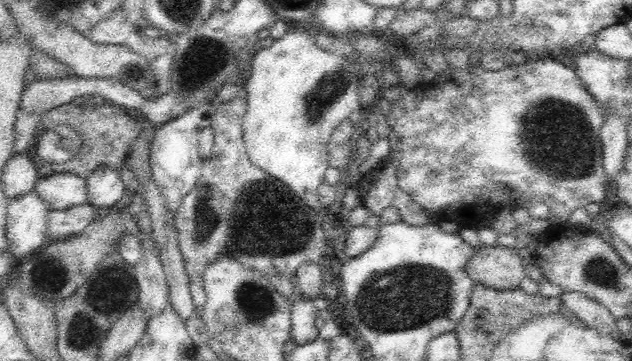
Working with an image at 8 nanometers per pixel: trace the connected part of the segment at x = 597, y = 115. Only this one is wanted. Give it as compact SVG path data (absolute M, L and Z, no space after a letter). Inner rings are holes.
M535 56L528 57L522 65L510 65L497 71L483 70L481 66L472 67L468 63L454 70L447 67L432 82L422 82L411 90L400 92L400 98L392 102L391 113L386 115L386 120L392 132L398 137L398 142L392 147L390 155L394 155L398 161L396 177L399 189L430 214L435 213L440 219L456 221L464 228L477 229L485 225L488 218L493 218L493 212L506 208L526 208L528 202L532 200L543 201L550 208L549 219L558 224L566 223L571 213L579 207L585 208L590 203L603 202L611 181L603 168L602 141L599 137L604 117L604 110L581 83L574 69L559 61L538 59L538 56Z

